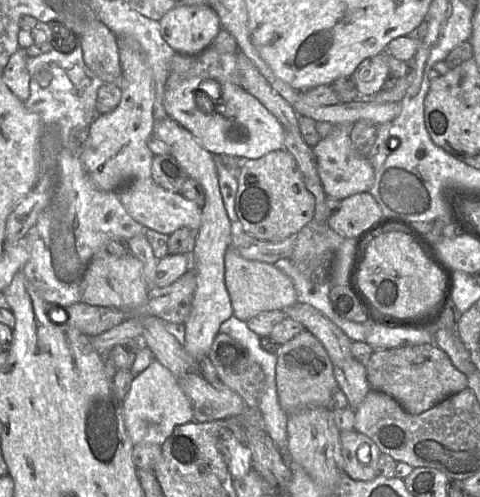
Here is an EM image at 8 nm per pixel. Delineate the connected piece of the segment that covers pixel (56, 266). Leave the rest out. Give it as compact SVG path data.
M79 41L69 53L52 49L39 56L28 56L26 63L30 74L30 95L24 104L28 111L39 114L41 118L36 148L38 179L50 173L53 183L49 204L24 236L29 251L29 260L22 270L44 301L51 306L69 307L81 302L81 285L94 256L107 250L110 241L129 240L137 235L146 234L148 228L128 214L116 192L98 189L84 170L80 160L82 145L89 135L89 128L100 115L96 110L96 99L98 89L104 82L84 62L83 50Z

